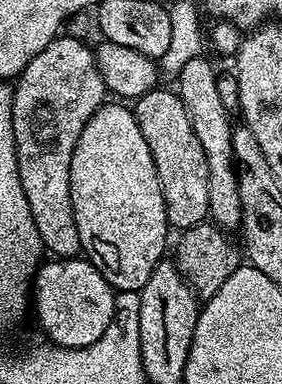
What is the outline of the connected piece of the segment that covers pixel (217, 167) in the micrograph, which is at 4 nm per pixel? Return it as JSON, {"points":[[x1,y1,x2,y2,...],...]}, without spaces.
{"points":[[205,56,189,60,179,71,176,78,176,92,188,111,196,139,204,147,204,159,208,163,208,207,209,220,223,231,237,230,242,223,240,191,238,190,238,170,233,155,232,137,235,126,230,123,230,113,218,86,214,69,205,61]]}

